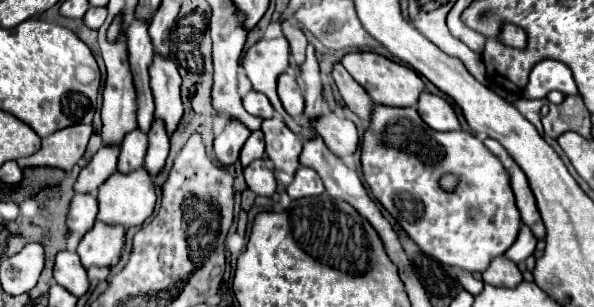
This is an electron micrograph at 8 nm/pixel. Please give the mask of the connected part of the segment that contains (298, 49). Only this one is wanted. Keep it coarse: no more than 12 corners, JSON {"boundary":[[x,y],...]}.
{"boundary":[[282,23],[282,33],[290,41],[292,59],[302,65],[306,59],[304,33]]}

